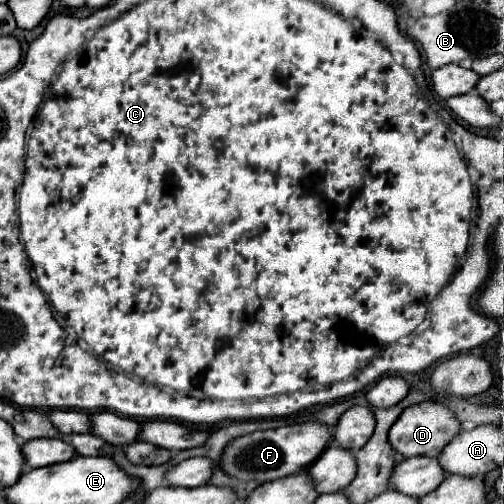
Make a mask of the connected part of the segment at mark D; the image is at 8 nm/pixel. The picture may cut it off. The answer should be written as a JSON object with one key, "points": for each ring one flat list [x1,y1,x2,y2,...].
{"points":[[421,402,421,404,415,404,415,406,403,410,401,418,397,418,397,422,389,430,389,444,403,458,411,458,411,456,437,458,441,454,441,450,445,448,445,444,449,440,453,440,453,436,459,432,459,428,461,428,461,424,457,424,457,420,453,420,453,416,449,416,449,412,445,412,445,406,441,406,437,402]]}

